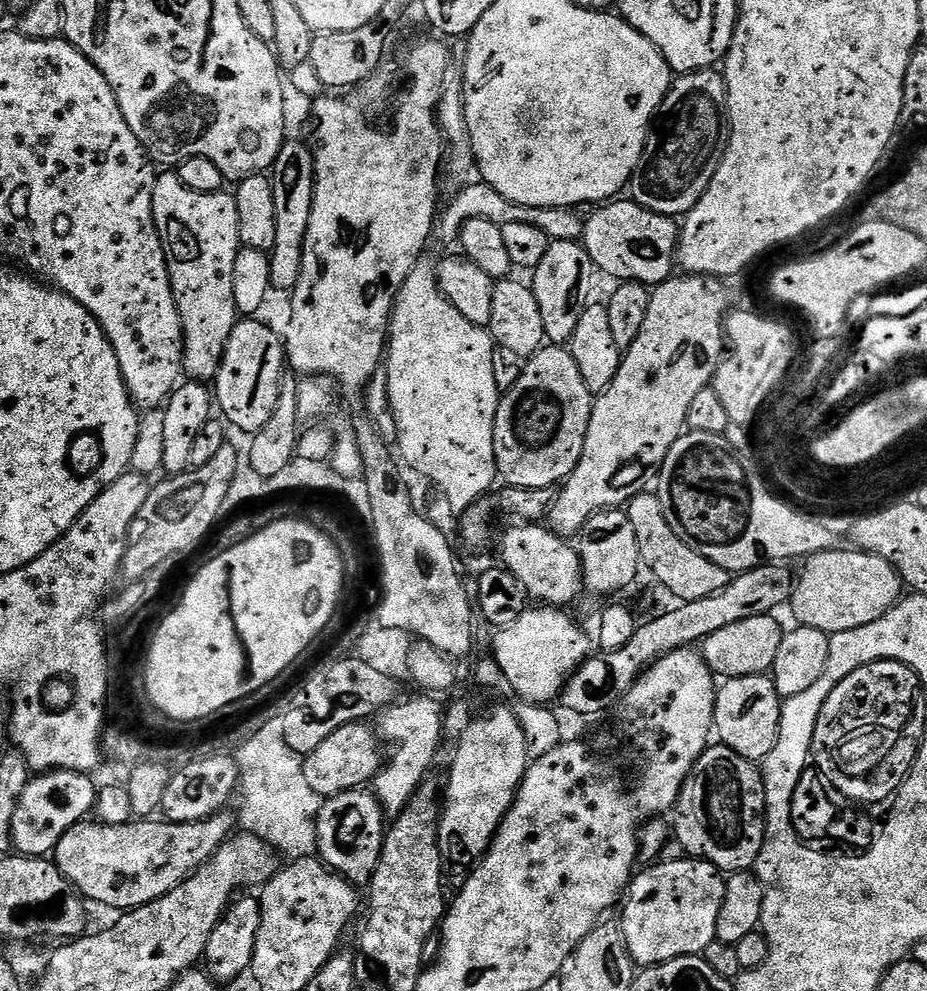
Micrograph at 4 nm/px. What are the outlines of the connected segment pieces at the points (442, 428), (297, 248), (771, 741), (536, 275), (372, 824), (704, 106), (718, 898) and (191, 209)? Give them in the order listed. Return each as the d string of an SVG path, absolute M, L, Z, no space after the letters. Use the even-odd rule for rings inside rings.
M421 262L410 270L406 282L400 288L396 296L396 304L392 308L392 318L388 325L388 338L386 341L386 371L388 374L389 406L392 407L393 416L397 422L397 436L395 443L400 446L399 455L404 455L403 463L413 468L420 476L425 476L432 484L437 484L444 491L448 504L456 514L465 512L475 500L487 497L493 491L492 483L497 483L498 473L496 470L496 459L494 458L494 418L498 414L498 406L502 395L502 384L496 381L496 352L497 345L492 339L492 333L488 328L474 326L464 315L458 314L454 306L442 294L438 286L436 269L430 263Z
M292 138L285 139L278 158L270 169L274 186L274 246L270 253L270 282L278 293L291 293L302 274L302 254L306 242L306 230L310 230L310 210L314 206L316 189L316 163L307 143L299 144Z
M771 675L733 676L719 685L716 694L716 719L714 732L719 743L725 744L734 754L753 762L762 762L774 750L776 739L780 733L780 706L782 698L774 686Z
M553 240L548 245L542 262L531 273L530 287L534 298L538 298L538 310L542 310L544 339L549 345L564 346L574 338L578 318L590 303L588 291L592 288L594 265L583 243L575 240Z
M371 791L339 792L336 796L327 797L317 814L315 851L319 859L323 860L333 872L349 880L351 884L364 886L371 881L372 872L380 861L385 831L386 813Z
M716 70L686 72L673 79L652 121L648 147L630 181L630 196L643 208L683 217L706 194L728 144L728 91Z
M689 858L682 862L656 862L644 870L645 872L637 871L633 875L630 891L622 904L624 917L618 920L618 927L624 934L628 953L632 955L633 961L640 966L655 966L674 958L704 953L706 946L710 946L710 942L716 939L718 910L722 910L725 877L720 869L708 860Z
M164 170L159 173L154 182L154 222L160 235L160 241L166 254L168 273L170 274L170 286L174 290L174 302L178 306L178 314L182 318L182 330L184 331L184 371L183 375L189 381L212 382L215 381L220 363L226 350L226 342L234 330L238 319L238 313L234 306L234 258L238 258L242 247L238 234L238 206L235 195L231 191L215 192L214 194L198 194L198 190L190 190L180 181L179 175L172 170Z

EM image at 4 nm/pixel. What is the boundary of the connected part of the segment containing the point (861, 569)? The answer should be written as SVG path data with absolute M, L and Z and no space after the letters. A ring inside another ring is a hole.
M859 550L836 551L819 552L803 561L804 569L798 572L790 601L797 625L829 634L858 630L858 626L878 622L882 614L889 612L902 599L906 585L896 568L884 558Z

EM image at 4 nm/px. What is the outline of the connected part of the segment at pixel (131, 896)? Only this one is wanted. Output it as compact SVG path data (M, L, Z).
M228 814L192 824L173 824L160 818L140 818L130 824L81 822L62 834L54 863L85 901L97 900L119 910L141 908L177 888L233 835L232 820L224 815Z

